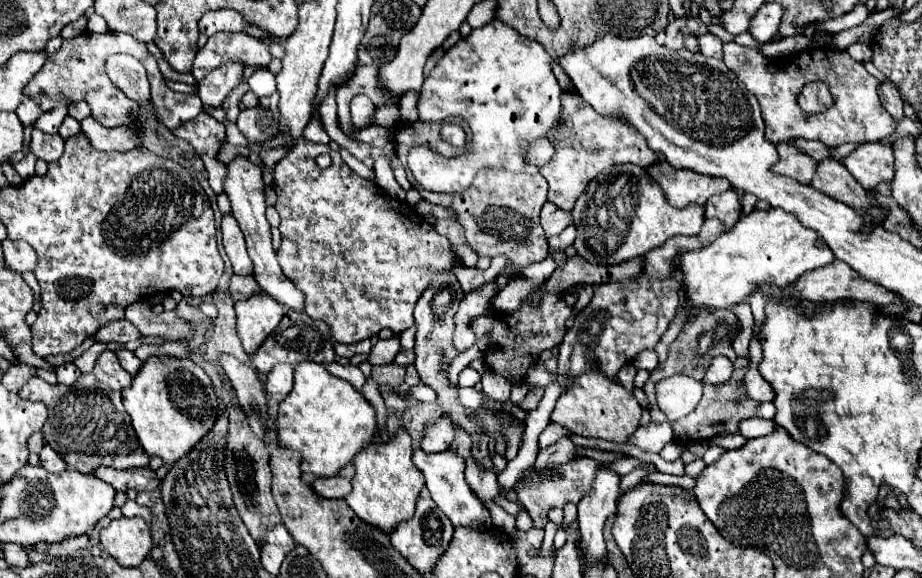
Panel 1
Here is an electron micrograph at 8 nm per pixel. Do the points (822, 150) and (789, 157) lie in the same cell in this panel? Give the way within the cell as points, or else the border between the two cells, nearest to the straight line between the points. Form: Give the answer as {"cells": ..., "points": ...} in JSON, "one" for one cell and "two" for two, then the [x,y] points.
{"cells":"two","points":[[793,142],[796,149],[799,149],[817,162]]}

